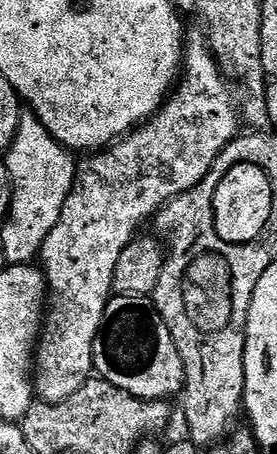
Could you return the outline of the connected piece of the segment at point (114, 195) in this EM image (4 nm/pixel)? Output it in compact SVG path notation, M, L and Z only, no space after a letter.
M201 31L189 33L186 42L186 51L184 53L184 63L182 71L178 78L178 83L174 85L169 96L166 97L166 103L146 121L145 124L139 124L132 132L127 132L120 140L115 140L105 150L94 150L83 160L77 161L77 176L74 180L74 188L68 194L67 201L64 202L63 212L60 214L60 222L56 222L56 226L52 230L52 234L48 234L48 238L44 242L40 253L40 267L42 275L46 278L46 286L48 289L48 303L44 308L44 319L42 321L42 330L36 345L36 355L34 357L34 390L37 399L44 404L59 404L68 398L72 398L72 394L76 394L76 390L80 390L80 386L84 386L88 377L94 372L94 347L96 346L96 334L100 330L100 322L104 318L104 310L107 302L114 291L114 275L116 274L116 262L120 262L120 254L124 254L124 250L139 235L138 227L142 223L149 221L155 217L159 211L170 200L177 198L178 195L184 194L185 191L191 190L192 186L196 186L208 174L208 170L212 170L212 164L216 161L217 156L230 140L239 135L240 129L240 108L236 103L236 96L230 93L232 87L231 81L228 79L222 67L214 58L213 52L207 37Z

